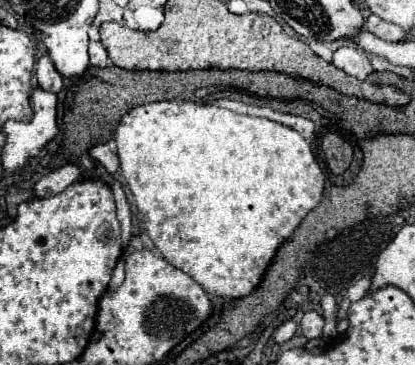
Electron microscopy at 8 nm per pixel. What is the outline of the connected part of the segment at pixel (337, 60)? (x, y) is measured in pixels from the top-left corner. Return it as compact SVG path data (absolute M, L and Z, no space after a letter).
M341 47L333 53L333 65L355 79L365 79L373 69L369 55L357 47Z

